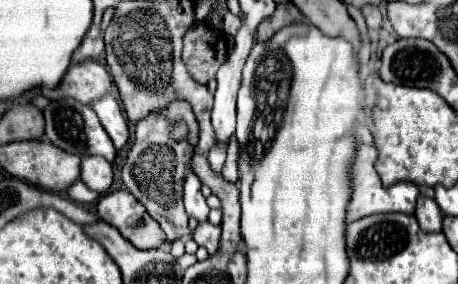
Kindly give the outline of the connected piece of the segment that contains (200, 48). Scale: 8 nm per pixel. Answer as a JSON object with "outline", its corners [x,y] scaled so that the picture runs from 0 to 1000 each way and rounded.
{"outline":[[[443,81],[421,88],[400,130],[400,218],[415,264],[434,292],[452,292],[456,278],[465,278],[491,201],[491,123],[478,109],[469,116]]]}

